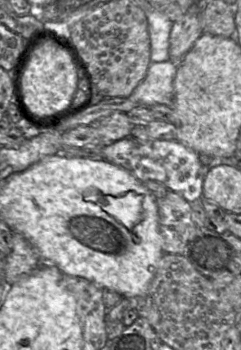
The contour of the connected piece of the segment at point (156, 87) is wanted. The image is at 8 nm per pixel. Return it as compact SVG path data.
M170 60L150 63L145 78L129 98L137 104L147 107L156 104L172 107L176 72L177 63Z

